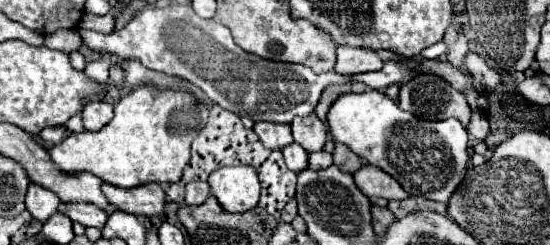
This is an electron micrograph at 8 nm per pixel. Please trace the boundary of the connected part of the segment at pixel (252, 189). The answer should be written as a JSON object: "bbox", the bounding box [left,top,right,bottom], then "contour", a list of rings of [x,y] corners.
{"bbox":[208,165,260,213],"contour":[[[250,165],[220,167],[208,177],[212,195],[230,213],[250,211],[258,205],[260,181],[256,169]]]}

